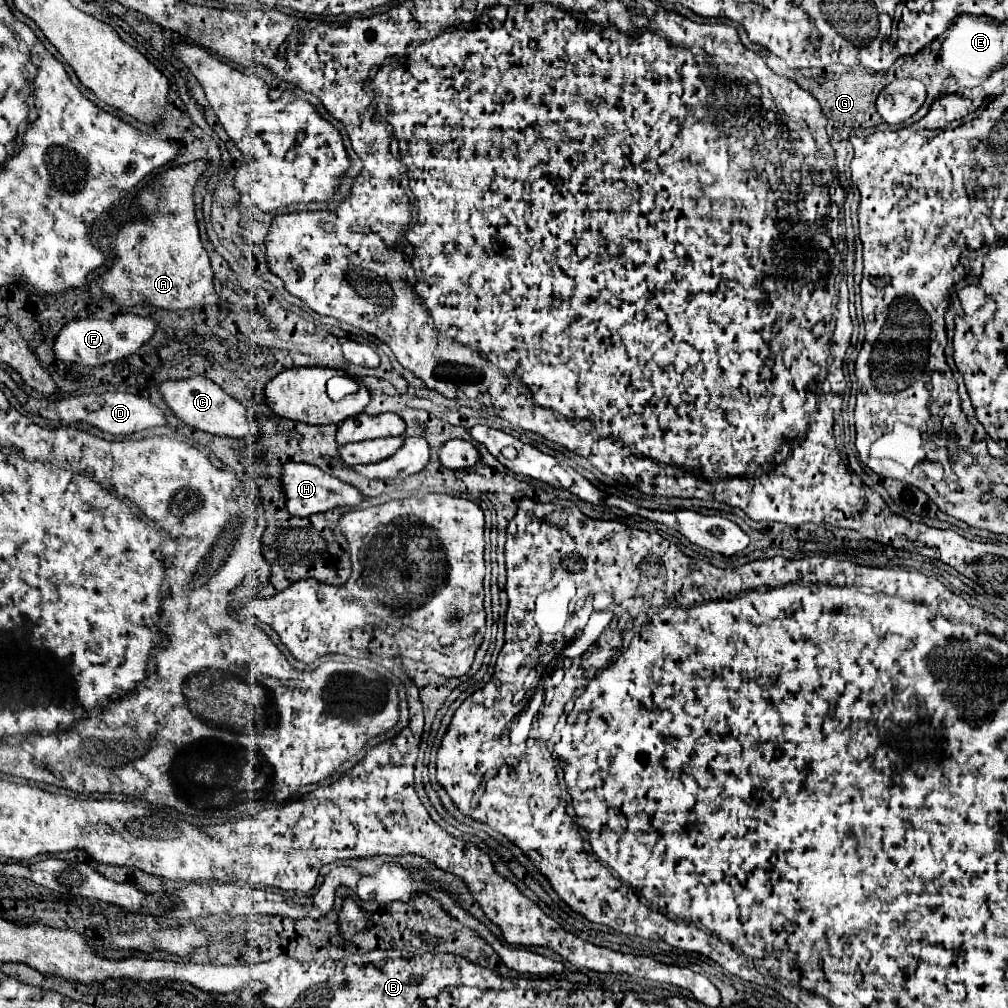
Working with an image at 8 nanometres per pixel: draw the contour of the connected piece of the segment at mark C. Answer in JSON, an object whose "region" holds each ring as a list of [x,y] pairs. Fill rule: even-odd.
{"region":[[[190,377],[190,379],[180,379],[180,381],[164,381],[158,385],[158,391],[166,405],[172,409],[172,413],[186,425],[206,431],[212,435],[224,435],[224,437],[248,437],[248,435],[258,435],[260,425],[258,421],[250,419],[246,415],[246,407],[224,393],[214,381],[208,381],[206,377]]]}

